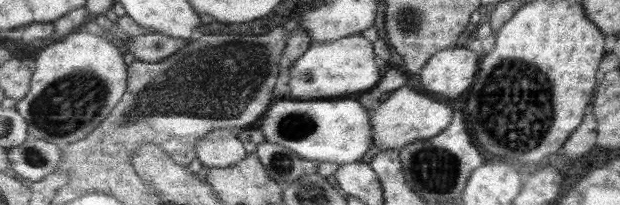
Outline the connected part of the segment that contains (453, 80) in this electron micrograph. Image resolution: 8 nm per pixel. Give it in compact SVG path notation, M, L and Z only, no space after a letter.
M463 46L438 51L420 73L424 91L441 97L459 97L477 71L477 55Z

